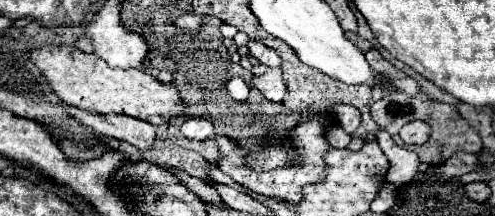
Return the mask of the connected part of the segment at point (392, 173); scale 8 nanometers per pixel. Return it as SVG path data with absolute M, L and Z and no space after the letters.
M378 129L378 145L390 161L390 169L388 169L386 179L398 187L404 183L410 183L414 179L414 175L418 173L418 165L420 165L418 155L414 155L408 149L398 147L394 143L394 139L384 129Z

